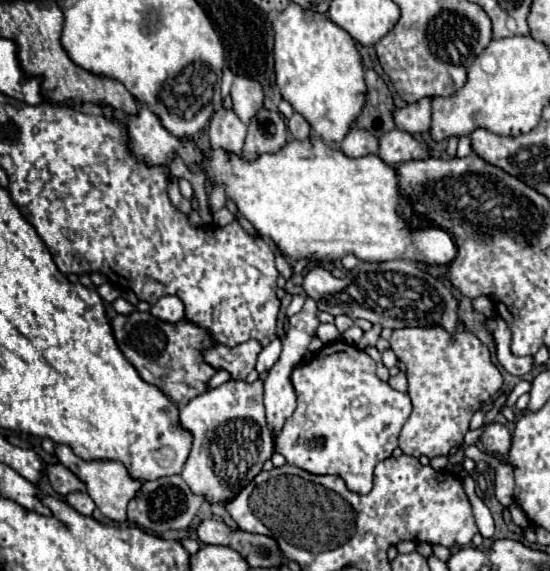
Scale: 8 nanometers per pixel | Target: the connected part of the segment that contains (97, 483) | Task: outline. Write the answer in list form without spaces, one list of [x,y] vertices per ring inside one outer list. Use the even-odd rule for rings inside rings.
[[[55,445],[55,457],[59,459],[61,465],[65,465],[67,469],[71,469],[81,481],[85,481],[87,485],[87,493],[89,497],[95,501],[95,505],[101,509],[101,513],[113,521],[125,521],[125,509],[127,503],[135,497],[135,493],[141,487],[141,481],[133,479],[127,473],[127,467],[119,461],[85,461],[81,457],[77,457],[73,453],[73,449],[69,445]]]

